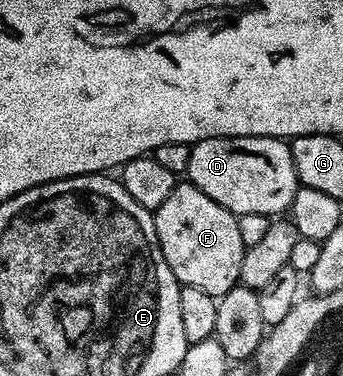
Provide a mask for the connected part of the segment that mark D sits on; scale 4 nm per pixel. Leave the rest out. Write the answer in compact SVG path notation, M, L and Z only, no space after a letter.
M211 137L192 146L187 180L214 203L237 215L280 215L291 210L298 188L296 168L287 140L278 137Z

